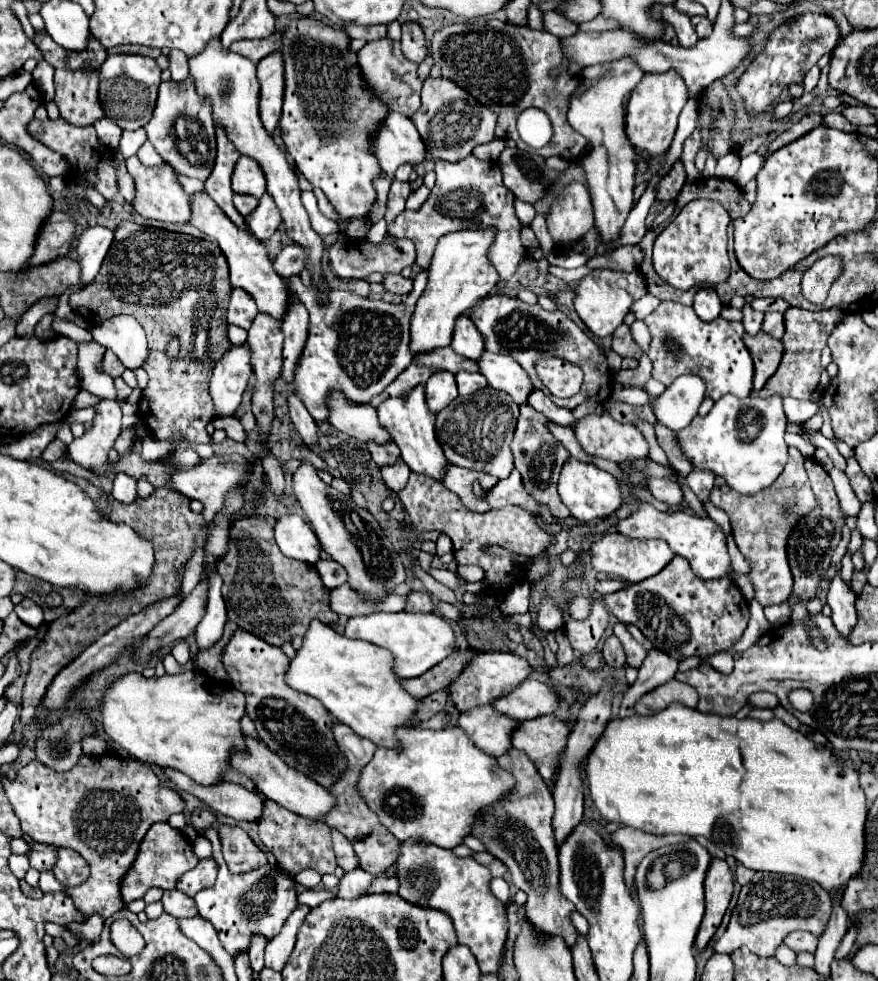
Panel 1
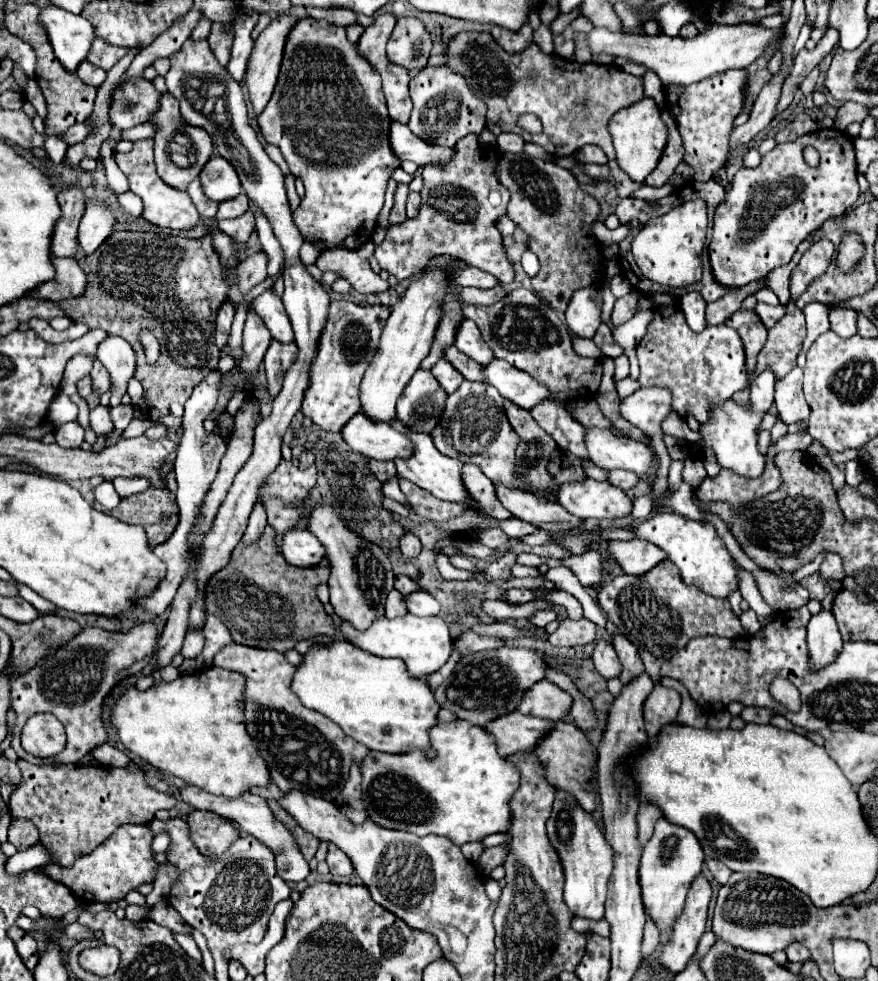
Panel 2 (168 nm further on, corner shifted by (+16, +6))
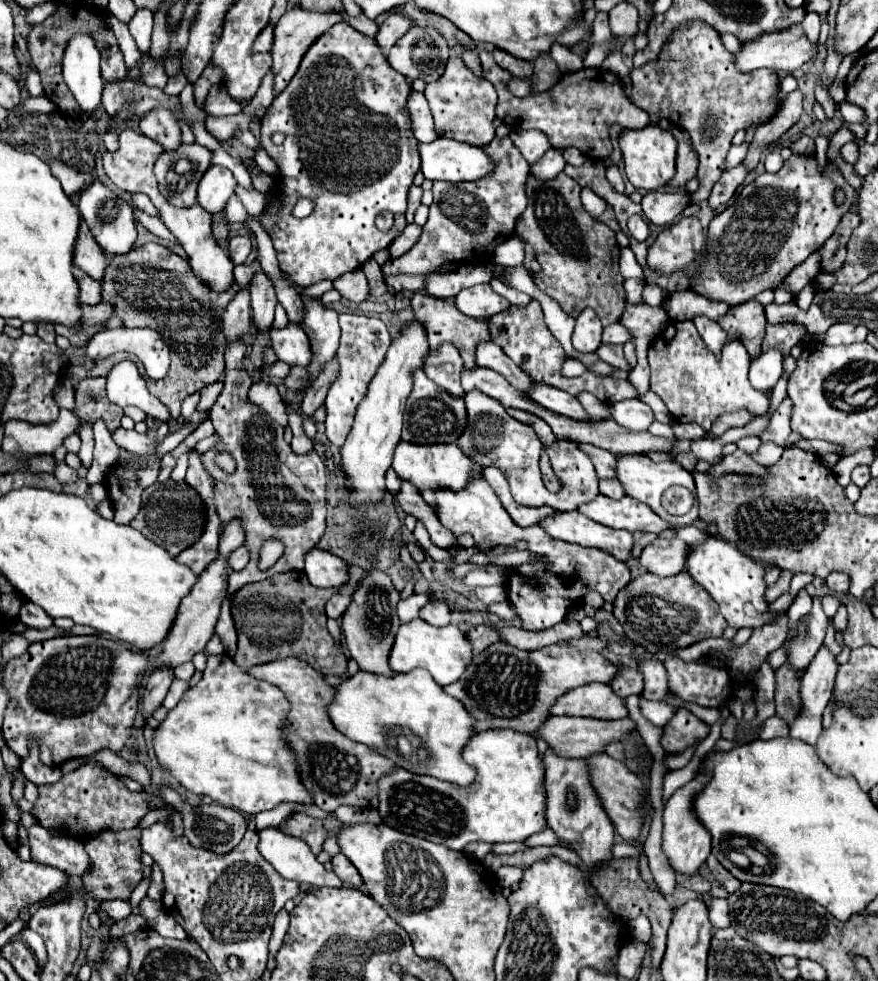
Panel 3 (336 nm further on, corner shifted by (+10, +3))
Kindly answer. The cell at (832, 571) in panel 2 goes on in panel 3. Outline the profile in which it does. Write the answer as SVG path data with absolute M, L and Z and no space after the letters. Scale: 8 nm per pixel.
M832 571L832 573L826 577L826 585L828 585L832 591L838 591L838 593L848 593L850 579L848 579L848 575L846 575L846 573Z

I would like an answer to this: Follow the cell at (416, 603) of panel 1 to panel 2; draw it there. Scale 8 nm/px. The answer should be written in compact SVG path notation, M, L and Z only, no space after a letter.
M414 592L406 596L406 604L408 612L414 616L438 616L440 612L440 604L428 592Z

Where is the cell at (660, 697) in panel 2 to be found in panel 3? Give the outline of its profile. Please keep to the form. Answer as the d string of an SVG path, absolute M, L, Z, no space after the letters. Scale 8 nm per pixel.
M678 709L674 717L664 725L660 743L666 753L674 755L684 751L696 739L704 739L708 733L710 733L710 727L704 721L700 721L686 709Z

